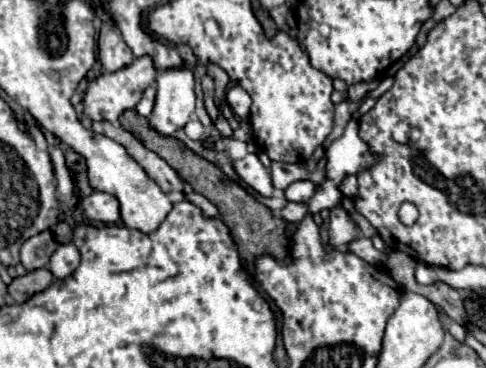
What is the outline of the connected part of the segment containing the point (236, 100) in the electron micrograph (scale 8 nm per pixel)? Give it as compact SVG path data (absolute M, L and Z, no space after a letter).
M230 86L226 98L228 98L228 104L232 106L232 110L234 110L240 118L248 118L250 102L252 102L250 96L248 96L248 92L244 92L240 86Z

